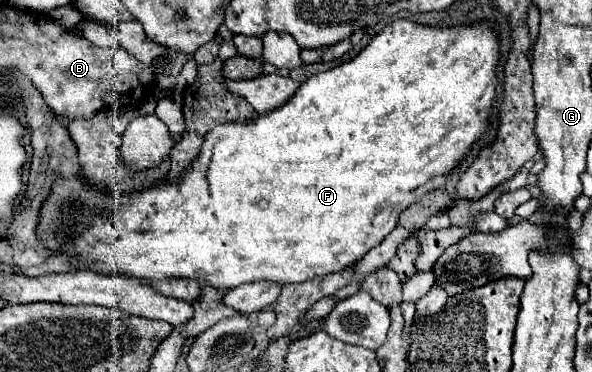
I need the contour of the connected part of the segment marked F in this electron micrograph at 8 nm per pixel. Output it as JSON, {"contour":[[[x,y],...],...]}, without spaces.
{"contour":[[[395,20],[393,24],[383,28],[377,36],[373,36],[373,40],[349,62],[343,62],[327,72],[317,72],[311,78],[307,78],[301,84],[301,88],[297,88],[297,92],[281,108],[267,112],[267,116],[255,116],[247,124],[229,122],[211,128],[205,136],[199,156],[183,170],[183,174],[177,180],[161,180],[153,188],[123,194],[115,186],[97,188],[95,184],[83,180],[81,174],[69,178],[55,176],[51,194],[41,204],[39,210],[37,240],[41,242],[43,248],[53,252],[55,256],[67,254],[73,266],[83,270],[95,270],[99,274],[121,274],[141,280],[189,278],[189,280],[201,280],[217,290],[229,290],[239,284],[259,282],[259,280],[269,280],[277,284],[299,284],[315,276],[341,272],[347,266],[353,266],[357,260],[361,260],[361,256],[365,256],[365,252],[369,252],[373,246],[377,246],[397,226],[399,214],[429,190],[425,184],[435,176],[447,176],[459,164],[459,160],[469,152],[473,142],[477,142],[479,136],[487,130],[487,120],[497,88],[497,76],[495,76],[497,54],[499,54],[499,38],[491,22],[457,26],[457,28],[433,28],[433,26],[415,24],[411,20]]]}

